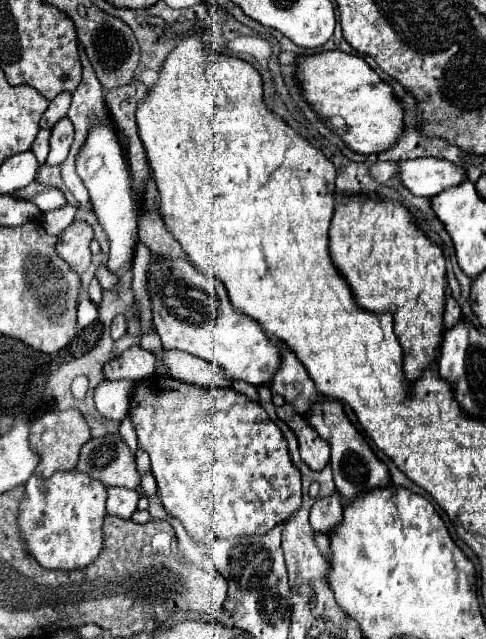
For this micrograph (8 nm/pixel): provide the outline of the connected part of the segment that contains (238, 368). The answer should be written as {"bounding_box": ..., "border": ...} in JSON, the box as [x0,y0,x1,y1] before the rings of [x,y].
{"bounding_box":[148,257,280,385],"border":[[[158,257],[148,271],[154,327],[164,349],[178,349],[206,359],[228,379],[242,379],[250,385],[270,385],[280,369],[280,347],[252,317],[236,311],[226,287],[218,277],[204,277],[188,261]]]}

